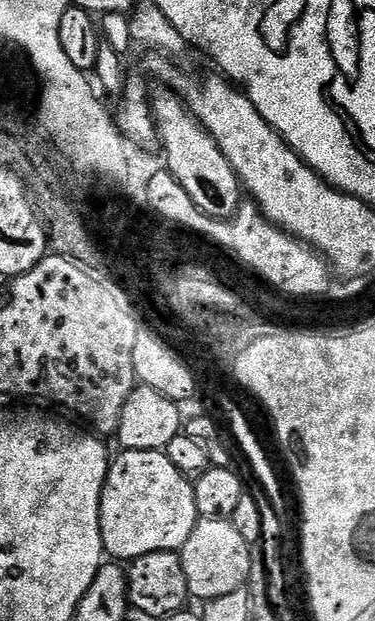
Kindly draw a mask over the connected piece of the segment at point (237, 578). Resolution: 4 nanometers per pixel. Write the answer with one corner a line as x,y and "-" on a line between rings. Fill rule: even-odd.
201,518
195,524
191,536
187,536
187,544
180,550
183,560
183,572
187,576
187,588
194,599
201,598
202,603
215,600
219,596
227,596
231,592
242,589
248,583
251,572
251,552
239,532
227,518

